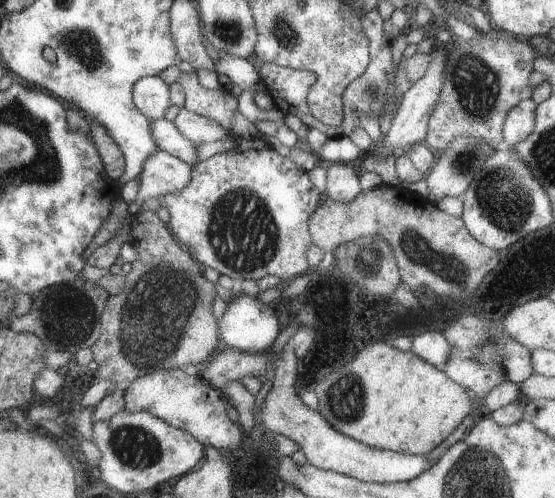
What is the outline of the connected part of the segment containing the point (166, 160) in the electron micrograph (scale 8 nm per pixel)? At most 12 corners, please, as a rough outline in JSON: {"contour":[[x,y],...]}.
{"contour":[[167,152],[145,160],[132,217],[145,200],[189,186],[193,167]]}

